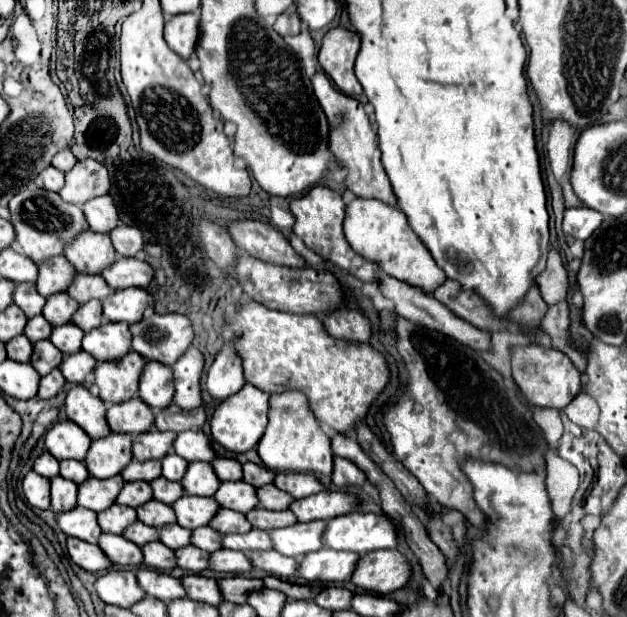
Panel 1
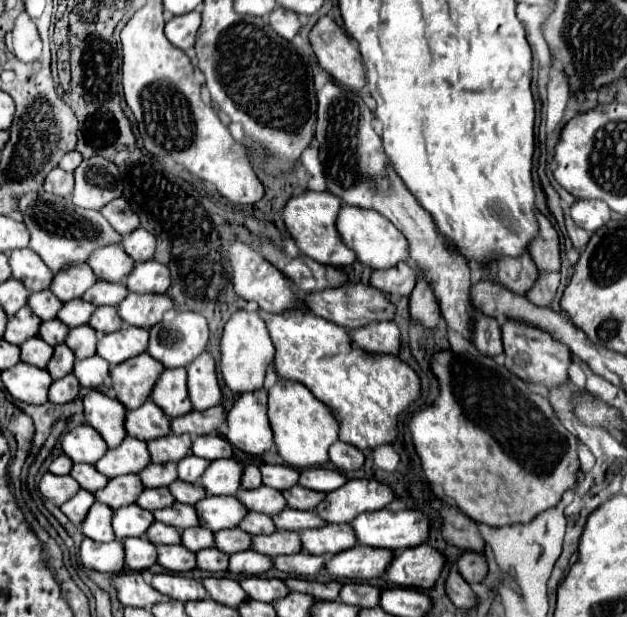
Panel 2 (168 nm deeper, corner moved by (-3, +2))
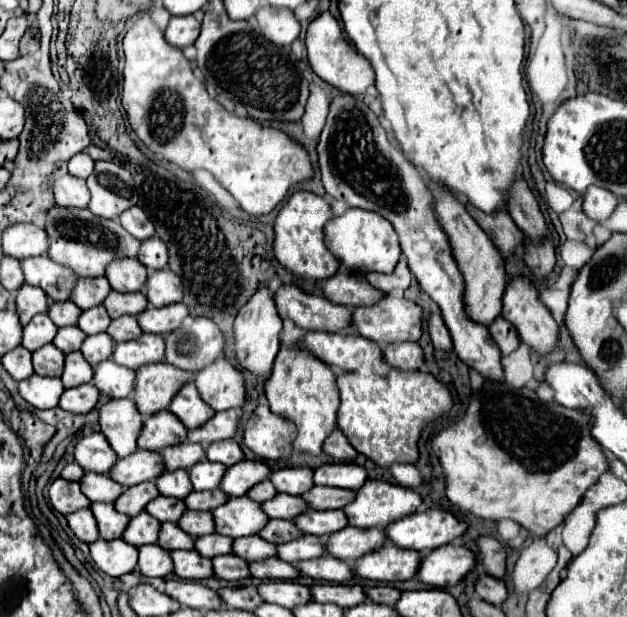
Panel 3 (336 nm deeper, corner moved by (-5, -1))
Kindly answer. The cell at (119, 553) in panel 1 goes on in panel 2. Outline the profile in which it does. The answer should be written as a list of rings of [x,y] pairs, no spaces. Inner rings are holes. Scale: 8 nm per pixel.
[[[143,537],[123,539],[125,549],[125,567],[131,571],[143,571],[157,561],[157,551],[153,543],[147,543]]]

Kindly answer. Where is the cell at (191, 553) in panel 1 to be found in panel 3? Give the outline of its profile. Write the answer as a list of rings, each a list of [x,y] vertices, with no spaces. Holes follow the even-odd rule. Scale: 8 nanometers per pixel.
[[[225,554],[213,558],[215,576],[221,580],[245,580],[249,578],[249,562],[237,558],[235,554]]]

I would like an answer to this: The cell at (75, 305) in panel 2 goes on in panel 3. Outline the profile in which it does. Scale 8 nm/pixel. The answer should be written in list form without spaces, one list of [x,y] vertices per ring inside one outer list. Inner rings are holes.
[[[95,306],[95,308],[89,308],[85,310],[81,316],[79,316],[79,322],[77,326],[85,332],[85,334],[101,334],[109,328],[109,322],[111,322],[111,316],[107,314],[105,306]]]

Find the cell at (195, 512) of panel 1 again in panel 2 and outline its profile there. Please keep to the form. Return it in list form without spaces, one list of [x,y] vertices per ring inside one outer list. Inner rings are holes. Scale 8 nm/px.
[[[207,495],[199,503],[195,503],[193,507],[199,515],[199,523],[203,527],[207,527],[209,531],[233,529],[243,519],[243,513],[247,513],[243,503],[239,503],[231,495],[221,495],[221,497]]]

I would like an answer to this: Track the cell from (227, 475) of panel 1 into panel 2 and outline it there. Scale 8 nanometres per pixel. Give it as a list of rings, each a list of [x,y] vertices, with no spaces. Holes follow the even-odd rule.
[[[245,465],[243,467],[243,477],[241,477],[243,489],[255,489],[261,485],[261,473],[255,465]]]

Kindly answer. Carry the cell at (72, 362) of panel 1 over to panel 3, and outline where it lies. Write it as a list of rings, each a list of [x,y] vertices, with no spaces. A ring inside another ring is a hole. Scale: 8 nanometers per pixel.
[[[109,358],[95,366],[93,384],[109,398],[127,398],[135,386],[135,370],[129,370]]]

